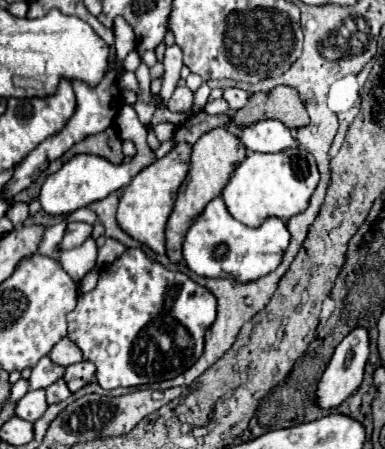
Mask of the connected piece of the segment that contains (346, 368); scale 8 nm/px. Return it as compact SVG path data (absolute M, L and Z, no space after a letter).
M354 328L334 350L318 384L320 408L340 406L362 382L368 360L368 330Z

